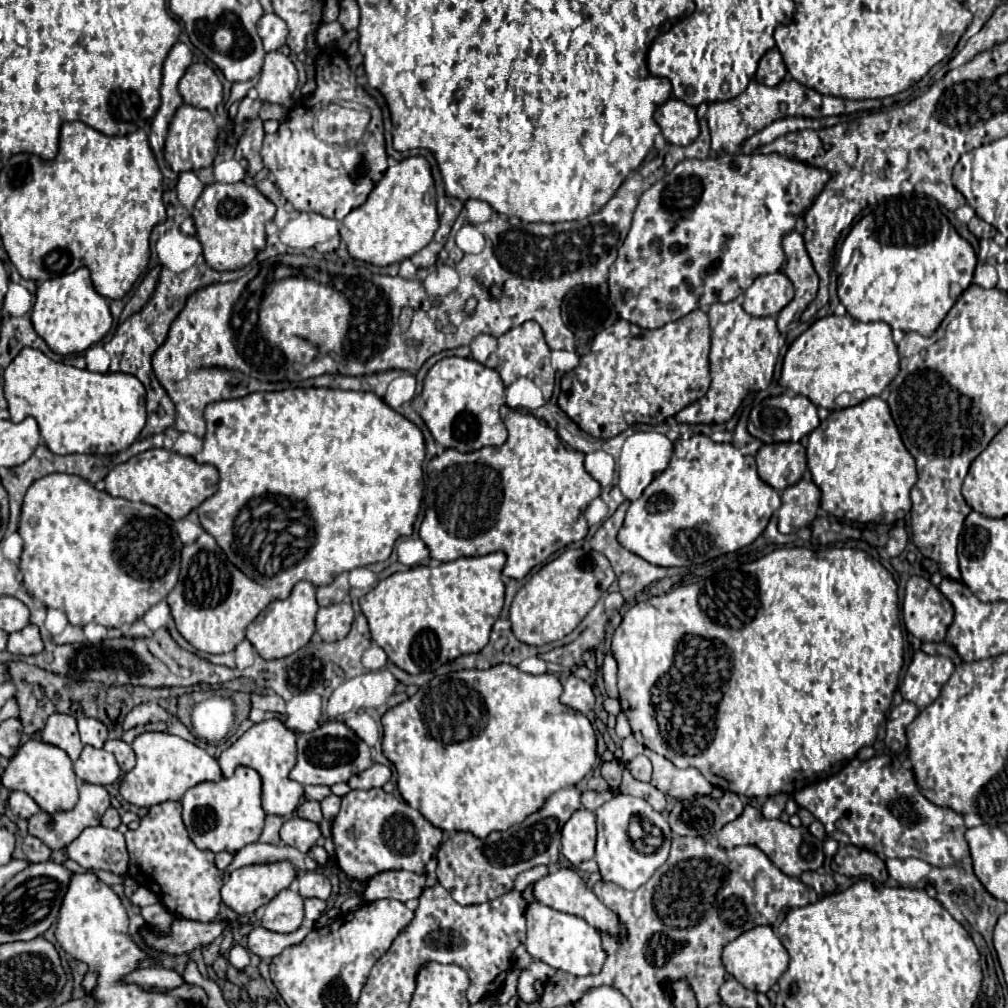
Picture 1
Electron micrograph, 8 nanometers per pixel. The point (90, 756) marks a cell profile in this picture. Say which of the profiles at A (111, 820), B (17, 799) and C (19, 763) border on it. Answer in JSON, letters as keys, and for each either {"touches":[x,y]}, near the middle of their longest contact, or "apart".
{"A":"apart","B":"apart","C":{"touches":[74,772]}}

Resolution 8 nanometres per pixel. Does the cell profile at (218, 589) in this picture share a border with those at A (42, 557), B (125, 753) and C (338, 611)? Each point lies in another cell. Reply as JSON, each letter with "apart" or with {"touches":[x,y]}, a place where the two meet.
{"A":{"touches":[178,573]},"B":"apart","C":"apart"}

